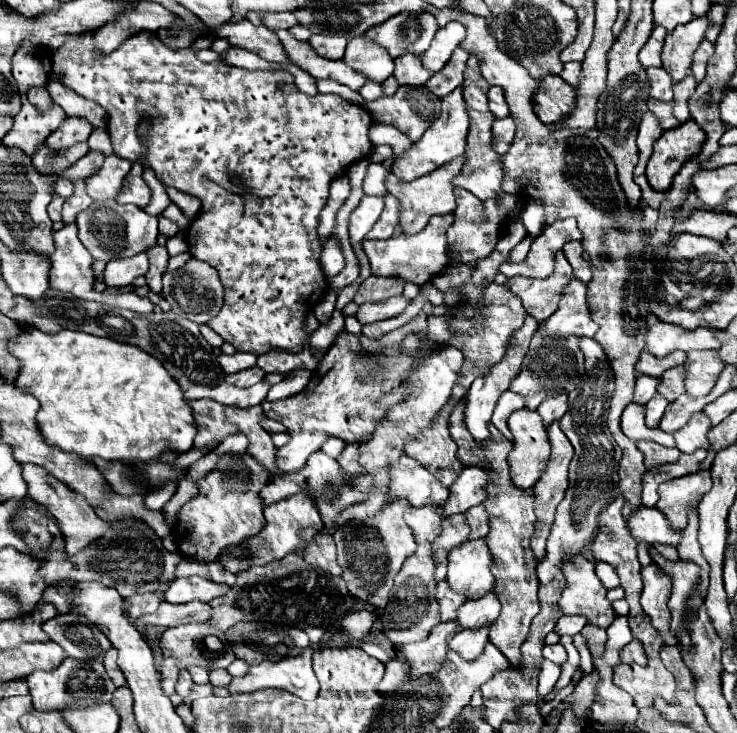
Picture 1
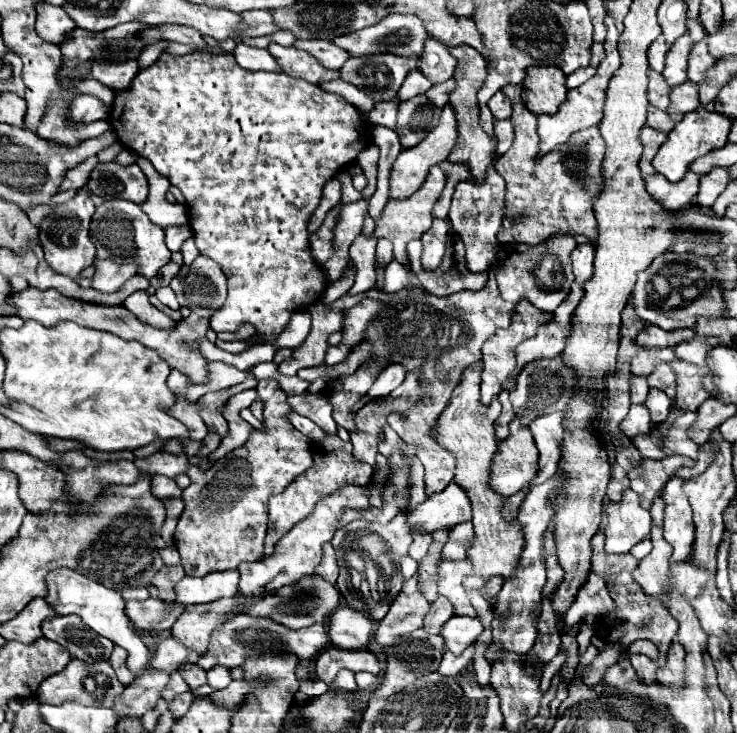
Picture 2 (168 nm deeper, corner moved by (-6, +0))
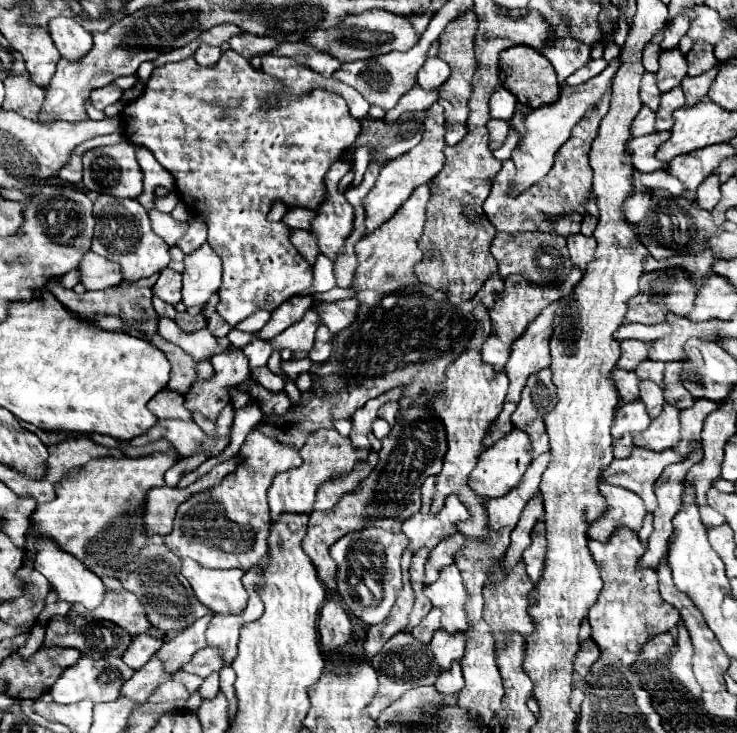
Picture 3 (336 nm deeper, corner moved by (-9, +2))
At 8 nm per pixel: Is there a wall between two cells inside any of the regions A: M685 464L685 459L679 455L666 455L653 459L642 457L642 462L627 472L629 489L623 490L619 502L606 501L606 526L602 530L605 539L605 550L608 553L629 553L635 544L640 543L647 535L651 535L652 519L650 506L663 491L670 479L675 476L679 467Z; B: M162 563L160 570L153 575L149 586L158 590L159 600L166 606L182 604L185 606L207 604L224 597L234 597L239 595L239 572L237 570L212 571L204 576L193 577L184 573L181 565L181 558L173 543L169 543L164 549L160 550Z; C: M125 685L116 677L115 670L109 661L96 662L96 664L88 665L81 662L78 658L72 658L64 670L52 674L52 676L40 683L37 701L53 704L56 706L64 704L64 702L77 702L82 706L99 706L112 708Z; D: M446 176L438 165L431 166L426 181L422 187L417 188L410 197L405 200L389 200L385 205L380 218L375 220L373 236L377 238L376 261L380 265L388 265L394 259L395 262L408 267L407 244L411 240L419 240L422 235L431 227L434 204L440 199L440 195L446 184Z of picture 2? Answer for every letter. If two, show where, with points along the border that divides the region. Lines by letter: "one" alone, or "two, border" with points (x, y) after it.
A: two, border (629, 489), (635, 493), (639, 503), (648, 510)
B: two, border (184, 574), (174, 587), (177, 602)
C: one
D: two, border (377, 239), (385, 237), (391, 243), (393, 258)

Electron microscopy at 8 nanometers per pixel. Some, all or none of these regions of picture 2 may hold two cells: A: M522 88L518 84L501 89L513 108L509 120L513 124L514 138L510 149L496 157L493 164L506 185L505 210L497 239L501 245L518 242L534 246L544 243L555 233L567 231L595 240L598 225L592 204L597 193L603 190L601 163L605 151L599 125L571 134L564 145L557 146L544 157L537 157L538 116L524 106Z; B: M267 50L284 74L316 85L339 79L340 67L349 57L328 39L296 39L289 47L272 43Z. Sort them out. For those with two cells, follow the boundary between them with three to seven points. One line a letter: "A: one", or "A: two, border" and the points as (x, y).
A: one
B: two, border (293, 47), (305, 50), (320, 64), (338, 71)

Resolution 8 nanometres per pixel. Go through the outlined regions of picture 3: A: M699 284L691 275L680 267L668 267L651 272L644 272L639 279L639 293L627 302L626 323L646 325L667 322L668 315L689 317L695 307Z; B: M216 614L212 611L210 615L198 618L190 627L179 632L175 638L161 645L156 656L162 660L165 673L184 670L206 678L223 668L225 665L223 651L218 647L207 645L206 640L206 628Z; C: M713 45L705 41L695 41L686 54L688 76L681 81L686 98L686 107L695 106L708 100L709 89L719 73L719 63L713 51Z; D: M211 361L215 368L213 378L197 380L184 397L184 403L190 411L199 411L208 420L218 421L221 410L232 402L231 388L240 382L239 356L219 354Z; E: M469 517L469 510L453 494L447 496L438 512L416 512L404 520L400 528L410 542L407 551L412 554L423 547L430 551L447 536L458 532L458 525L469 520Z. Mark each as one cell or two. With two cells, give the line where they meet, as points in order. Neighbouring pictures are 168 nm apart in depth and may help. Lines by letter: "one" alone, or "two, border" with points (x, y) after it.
A: one
B: two, border (208, 645), (200, 649), (181, 669)
C: two, border (718, 64), (698, 75), (688, 76)
D: one
E: one

